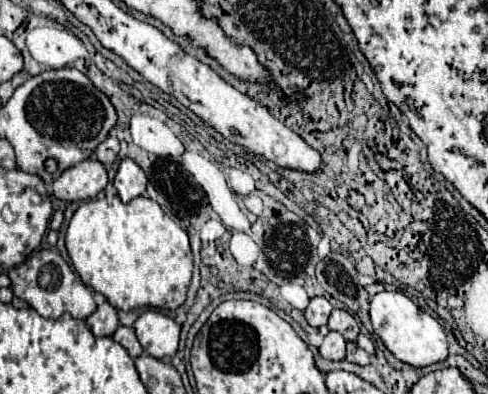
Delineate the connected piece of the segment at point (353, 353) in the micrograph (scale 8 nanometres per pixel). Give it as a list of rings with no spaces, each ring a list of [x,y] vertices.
[[[353,341],[347,343],[347,357],[345,359],[351,363],[357,363],[357,365],[369,365],[371,363],[371,357],[363,349],[359,349]]]

